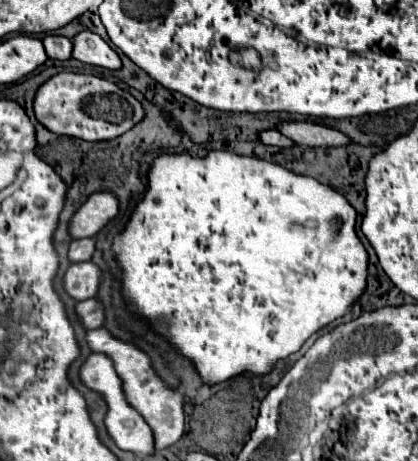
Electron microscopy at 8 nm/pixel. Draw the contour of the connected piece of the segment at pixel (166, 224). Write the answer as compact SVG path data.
M213 150L207 158L193 158L187 152L175 156L165 154L153 162L145 198L141 200L141 204L137 204L127 228L123 230L123 234L117 236L113 244L115 258L123 268L123 296L129 302L129 310L135 310L149 320L165 324L165 330L161 326L157 330L161 330L181 350L183 356L193 360L203 382L217 384L241 372L265 374L273 368L277 360L297 352L311 334L315 334L335 318L341 318L365 290L367 252L355 232L355 220L355 208L339 192L319 184L315 178L299 176L279 164L223 150Z

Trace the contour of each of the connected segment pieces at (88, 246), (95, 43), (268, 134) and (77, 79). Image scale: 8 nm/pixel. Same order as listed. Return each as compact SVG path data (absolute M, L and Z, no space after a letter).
M77 238L69 246L69 260L71 262L91 260L95 250L97 250L97 240L95 238Z
M79 32L73 38L73 58L85 62L85 64L93 64L93 66L101 66L101 68L109 68L109 70L119 70L121 68L121 58L119 54L95 32Z
M265 130L265 132L261 132L261 142L263 144L271 144L271 146L279 146L279 148L293 148L295 146L295 142L291 142L279 130Z
M59 72L37 90L35 116L55 134L101 142L113 140L137 126L145 118L145 108L127 90L101 76Z

